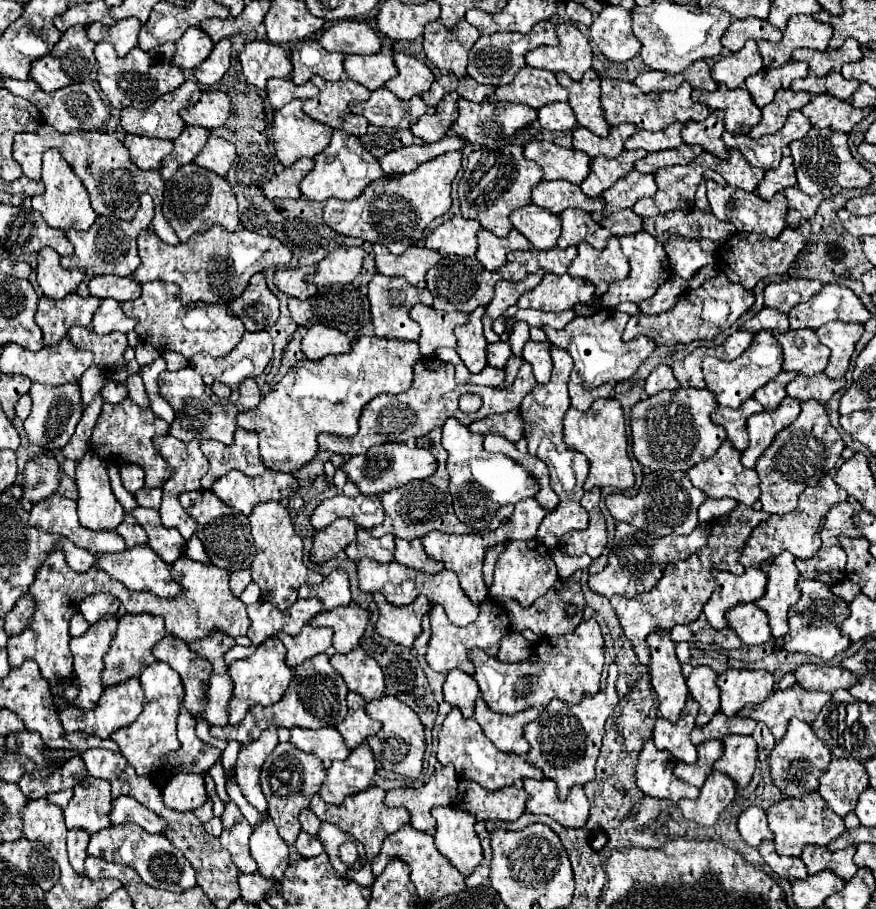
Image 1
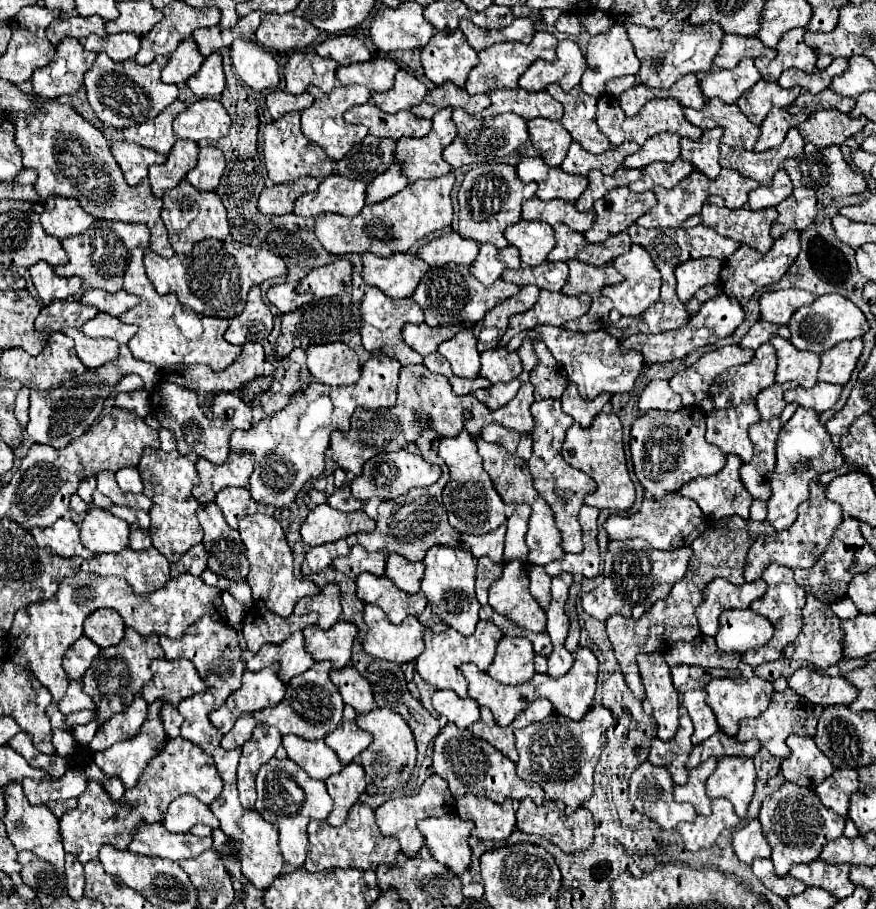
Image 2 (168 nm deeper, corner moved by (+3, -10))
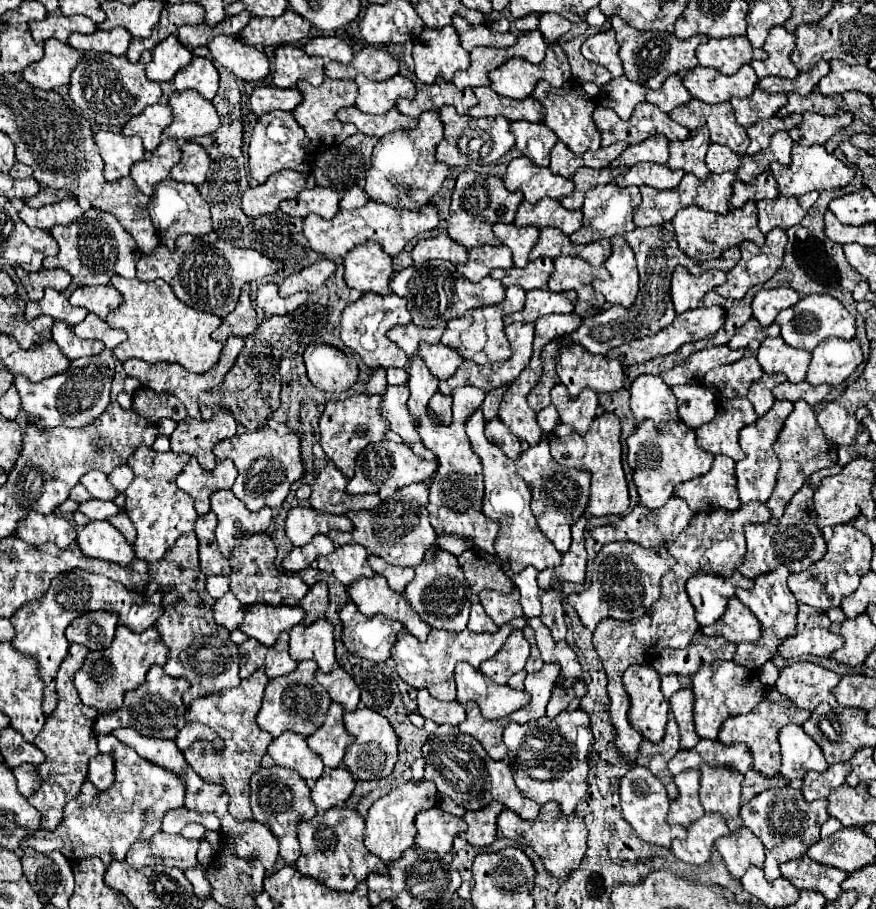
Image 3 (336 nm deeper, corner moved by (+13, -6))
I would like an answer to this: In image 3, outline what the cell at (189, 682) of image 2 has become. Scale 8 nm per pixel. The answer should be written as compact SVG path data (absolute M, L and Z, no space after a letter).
M155 665L147 673L145 683L125 695L125 703L123 703L121 709L99 715L99 719L95 723L95 731L99 735L109 735L111 731L115 731L119 727L131 727L131 729L135 729L143 737L175 739L177 733L185 727L187 707L183 705L181 695L187 691L187 687L189 687L187 679L169 677L169 675L165 675L165 671L159 665Z

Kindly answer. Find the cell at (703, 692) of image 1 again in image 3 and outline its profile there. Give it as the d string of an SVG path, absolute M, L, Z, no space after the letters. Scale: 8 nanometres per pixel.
M679 689L669 699L669 707L673 711L673 717L681 733L681 749L691 749L699 741L699 737L695 735L695 725L693 725L693 711L691 711L693 703L695 703L695 697L691 695L691 689Z

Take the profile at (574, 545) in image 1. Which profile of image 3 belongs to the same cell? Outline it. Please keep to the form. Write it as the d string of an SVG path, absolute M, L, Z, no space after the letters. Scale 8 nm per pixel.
M581 517L579 521L575 521L571 525L571 533L573 533L573 543L569 547L569 551L563 555L563 563L559 567L555 567L555 579L557 581L571 581L571 583L583 583L585 581L585 565L587 565L587 551L585 551L585 539L583 539L583 531L585 531L587 519Z

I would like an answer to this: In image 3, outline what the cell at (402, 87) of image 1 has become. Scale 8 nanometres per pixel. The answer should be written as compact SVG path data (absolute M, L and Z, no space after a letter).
M359 75L355 77L355 83L359 89L355 107L361 109L363 113L383 115L389 109L393 109L395 99L399 97L411 99L415 95L415 85L403 75L395 75L387 81L369 81L363 75Z

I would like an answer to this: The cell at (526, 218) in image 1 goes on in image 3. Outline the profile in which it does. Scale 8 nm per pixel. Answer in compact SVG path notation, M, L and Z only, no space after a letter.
M495 223L493 227L495 237L511 249L513 253L513 263L515 267L525 267L529 263L529 251L533 249L533 245L537 243L539 237L539 229L531 227L531 225L507 225L507 223Z

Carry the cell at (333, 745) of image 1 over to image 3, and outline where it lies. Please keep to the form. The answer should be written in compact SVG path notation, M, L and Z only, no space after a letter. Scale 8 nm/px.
M285 731L281 737L277 737L267 753L275 761L275 765L297 771L309 785L317 781L323 773L323 763L319 755L313 755L313 751L305 743L305 737L291 731Z

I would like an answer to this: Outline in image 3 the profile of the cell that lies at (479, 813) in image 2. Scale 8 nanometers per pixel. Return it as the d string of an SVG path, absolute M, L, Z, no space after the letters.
M491 803L481 811L467 811L463 817L467 823L463 839L473 847L489 847L497 839L497 815L501 809L501 803Z

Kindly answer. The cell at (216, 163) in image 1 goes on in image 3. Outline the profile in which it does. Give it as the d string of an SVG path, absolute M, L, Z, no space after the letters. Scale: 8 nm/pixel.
M185 141L181 145L181 153L181 161L171 169L171 179L201 187L209 169L209 155L193 141Z

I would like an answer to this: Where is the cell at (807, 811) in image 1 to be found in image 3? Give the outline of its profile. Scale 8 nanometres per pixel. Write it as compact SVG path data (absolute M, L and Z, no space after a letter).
M779 787L779 789L769 789L759 793L757 797L753 797L749 803L741 807L739 815L745 827L751 829L765 845L767 857L765 857L763 871L769 881L781 877L781 871L779 871L781 863L801 857L815 841L819 841L819 829L829 819L827 801L807 803L801 791L791 787Z

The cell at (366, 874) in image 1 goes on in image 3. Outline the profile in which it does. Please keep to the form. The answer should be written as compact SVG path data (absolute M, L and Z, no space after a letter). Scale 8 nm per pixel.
M333 807L325 813L317 813L313 819L299 823L299 843L301 843L301 857L297 859L295 867L301 875L313 877L323 883L327 889L333 891L347 891L351 893L359 881L363 881L369 873L387 875L387 865L371 855L363 845L363 831L365 819L347 807Z

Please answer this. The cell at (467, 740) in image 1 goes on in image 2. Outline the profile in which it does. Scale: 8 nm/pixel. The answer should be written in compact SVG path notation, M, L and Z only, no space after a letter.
M447 723L443 731L435 737L433 745L433 771L441 775L449 783L449 791L453 795L473 793L477 797L489 797L495 803L503 803L505 799L523 799L531 797L537 803L543 803L545 795L543 789L535 783L519 779L515 771L515 763L505 757L503 753L497 753L497 763L491 763L489 757L495 753L495 747L489 745L483 739L477 739L471 731L461 731L455 723Z

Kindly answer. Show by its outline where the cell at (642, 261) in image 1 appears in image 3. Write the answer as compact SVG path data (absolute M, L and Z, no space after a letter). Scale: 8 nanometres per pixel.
M615 235L609 241L611 241L611 255L605 261L605 267L611 273L611 279L593 281L593 289L603 293L603 297L611 305L631 307L631 303L635 303L637 291L639 291L639 285L637 285L639 273L637 273L635 253L621 235Z

